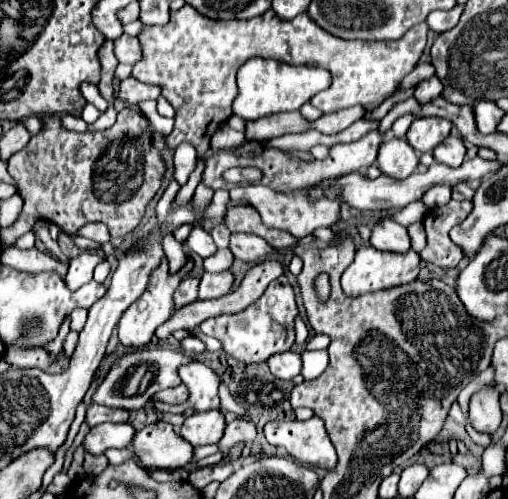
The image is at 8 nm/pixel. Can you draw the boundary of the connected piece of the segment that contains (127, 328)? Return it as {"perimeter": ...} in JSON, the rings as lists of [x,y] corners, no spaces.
{"perimeter":[[[188,256],[182,270],[176,272],[176,274],[170,274],[168,258],[162,258],[160,266],[156,270],[152,270],[148,286],[142,292],[142,296],[128,306],[128,310],[122,314],[122,318],[118,322],[118,338],[124,346],[144,346],[144,344],[150,342],[150,338],[154,336],[154,330],[172,316],[172,312],[174,312],[174,292],[176,292],[178,284],[182,282],[182,278],[192,270],[192,266],[194,266],[194,260]]]}

